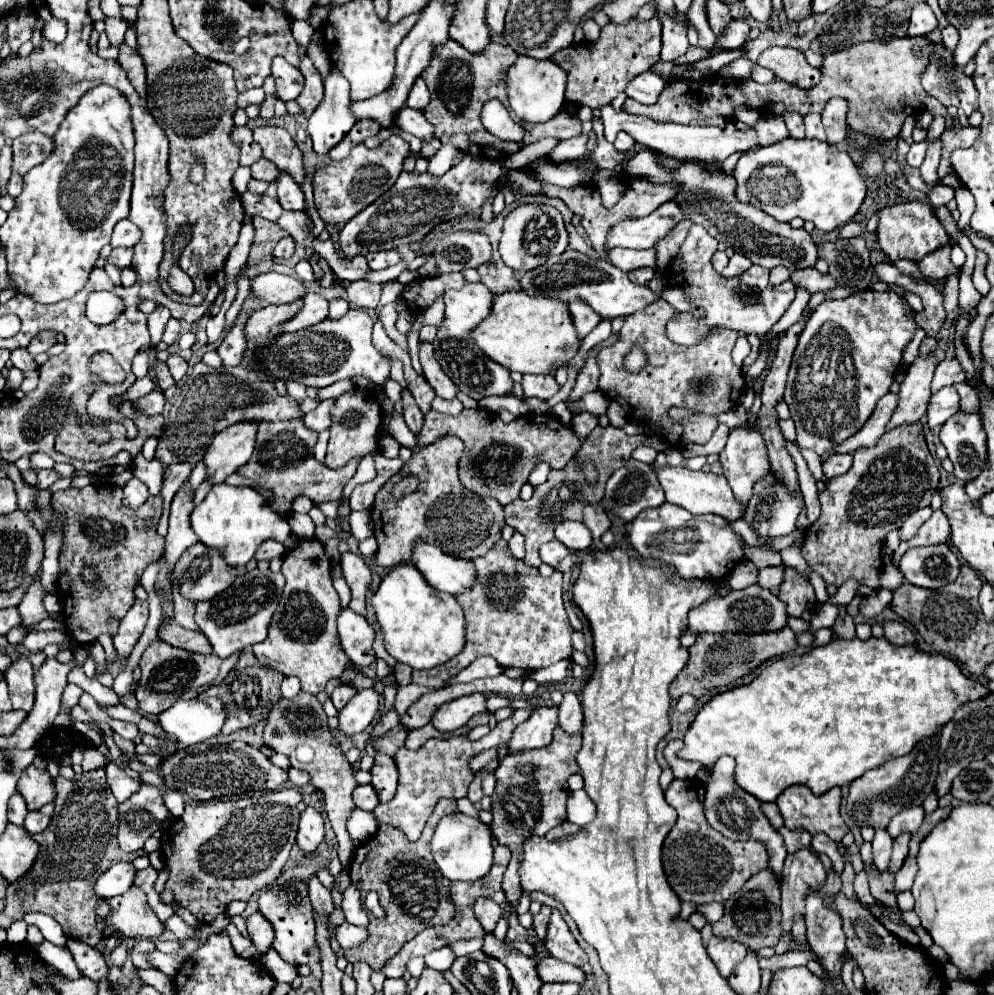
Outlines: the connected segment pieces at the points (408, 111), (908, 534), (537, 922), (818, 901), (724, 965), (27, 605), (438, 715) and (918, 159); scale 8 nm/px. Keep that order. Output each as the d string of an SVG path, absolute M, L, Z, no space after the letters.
M402 107L396 113L396 127L402 131L408 131L420 139L430 139L432 137L432 125L424 119L424 115L412 107Z
M924 507L924 509L914 511L914 513L902 523L902 527L900 527L900 541L912 539L912 537L916 535L916 531L920 529L920 525L930 519L930 515L932 515L932 509L930 509L930 507Z
M542 905L540 913L536 913L536 915L534 915L534 925L532 925L532 929L536 931L536 935L538 935L540 939L544 939L544 937L546 937L546 927L548 927L550 911L552 911L552 909L550 909L548 905Z
M830 871L820 891L810 893L806 899L806 935L808 945L818 953L818 961L830 975L840 977L842 953L846 951L846 937L842 931L842 919L836 911L824 907L824 897L832 897L840 891L840 875Z
M712 937L708 943L708 955L710 959L716 963L718 971L728 977L732 973L732 969L744 959L744 955L748 953L748 949L734 941L734 939L724 939L724 937Z
M36 575L36 583L32 583L32 587L28 587L24 599L18 605L18 611L20 611L20 617L22 617L22 627L30 629L32 625L48 619L48 613L46 613L46 609L42 605L44 595L46 595L44 585L40 581L40 575Z
M482 693L466 695L466 697L440 705L432 717L432 725L438 731L456 731L464 727L472 715L482 711L486 711L486 697Z
M914 143L910 147L910 153L908 153L908 165L910 167L920 167L922 161L924 161L924 155L926 155L926 143Z

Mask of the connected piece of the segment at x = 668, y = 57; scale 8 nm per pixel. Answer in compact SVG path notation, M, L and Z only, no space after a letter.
M664 15L662 17L662 51L660 51L660 59L662 61L676 61L680 55L686 53L688 47L690 45L688 45L688 39L686 39L686 27Z

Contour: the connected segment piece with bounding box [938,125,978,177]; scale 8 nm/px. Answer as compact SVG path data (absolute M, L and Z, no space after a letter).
M954 125L942 133L942 143L944 143L944 149L942 149L942 161L940 161L940 167L938 167L938 177L944 177L950 169L952 169L952 163L950 163L950 155L954 149L958 147L970 147L974 141L978 139L978 131L974 129L956 129Z

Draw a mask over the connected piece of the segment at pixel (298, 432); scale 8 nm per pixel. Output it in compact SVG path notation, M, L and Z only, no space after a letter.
M272 421L260 423L256 433L256 447L246 465L238 469L240 475L254 479L258 485L270 489L274 493L274 503L270 505L280 515L292 513L292 501L300 495L310 497L314 503L324 501L340 501L344 485L356 473L358 461L348 463L342 469L328 469L312 457L312 449L316 443L316 433L306 429L302 421Z

